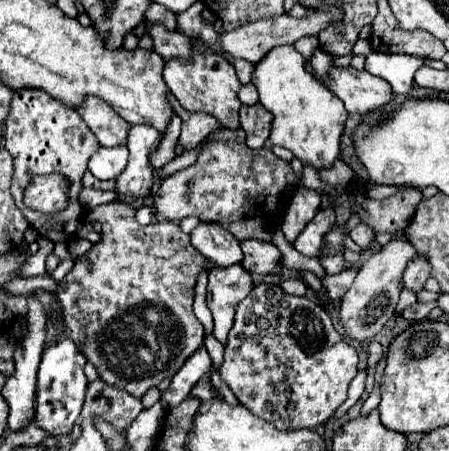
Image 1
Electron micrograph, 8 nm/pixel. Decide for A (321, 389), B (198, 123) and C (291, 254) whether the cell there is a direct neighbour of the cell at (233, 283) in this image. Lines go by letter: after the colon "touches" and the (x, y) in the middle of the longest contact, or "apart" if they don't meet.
A: touches (235, 312)
B: apart
C: apart

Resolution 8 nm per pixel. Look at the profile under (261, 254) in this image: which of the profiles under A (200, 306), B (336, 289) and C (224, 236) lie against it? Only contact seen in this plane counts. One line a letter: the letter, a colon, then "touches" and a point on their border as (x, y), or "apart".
A: apart
B: apart
C: touches (241, 251)

